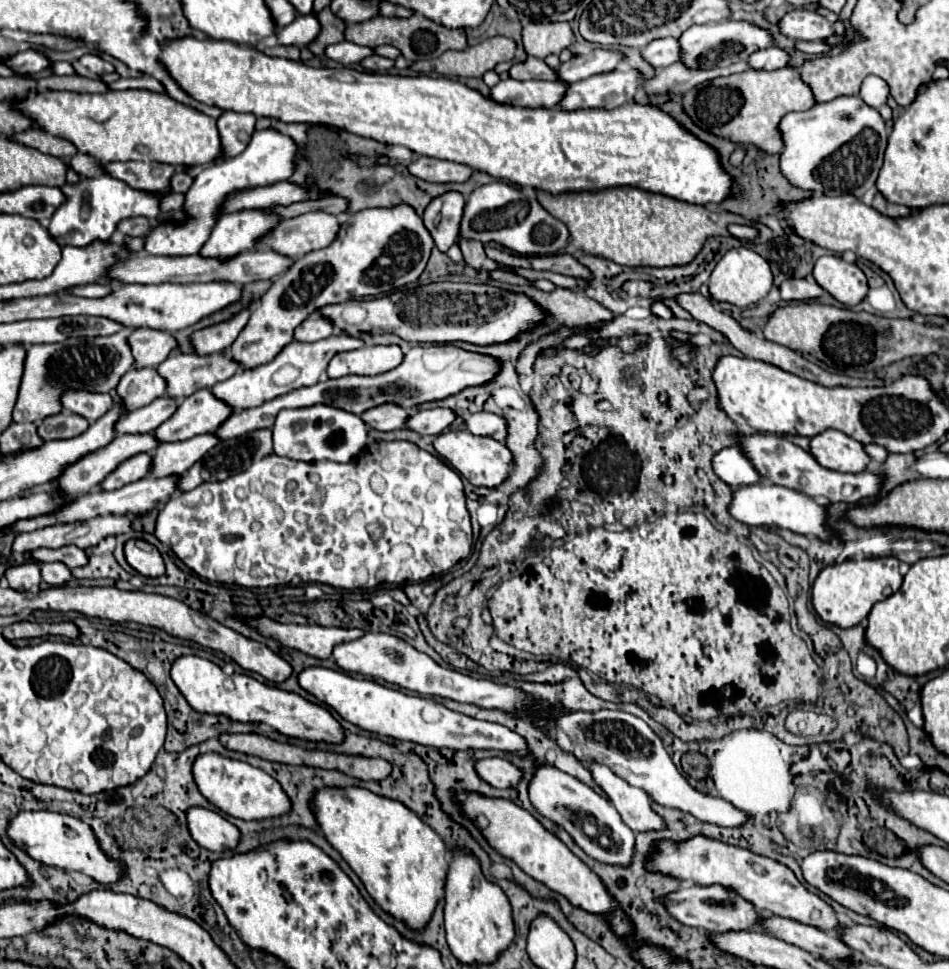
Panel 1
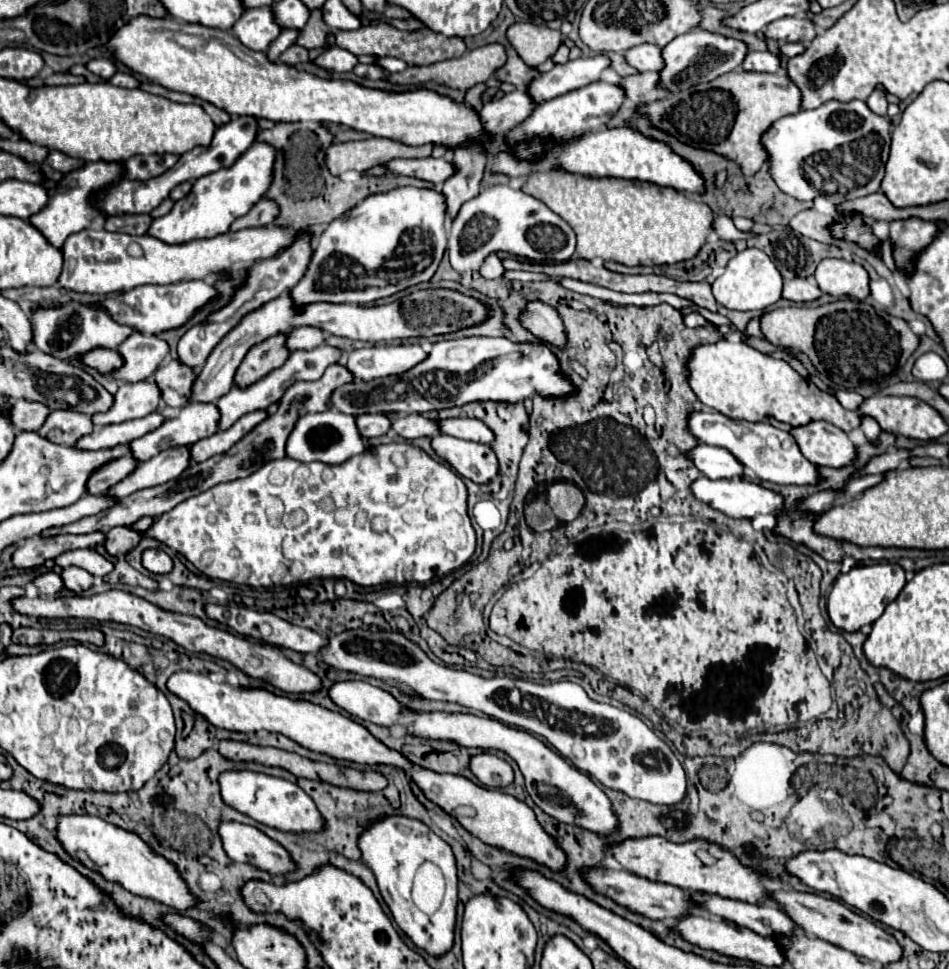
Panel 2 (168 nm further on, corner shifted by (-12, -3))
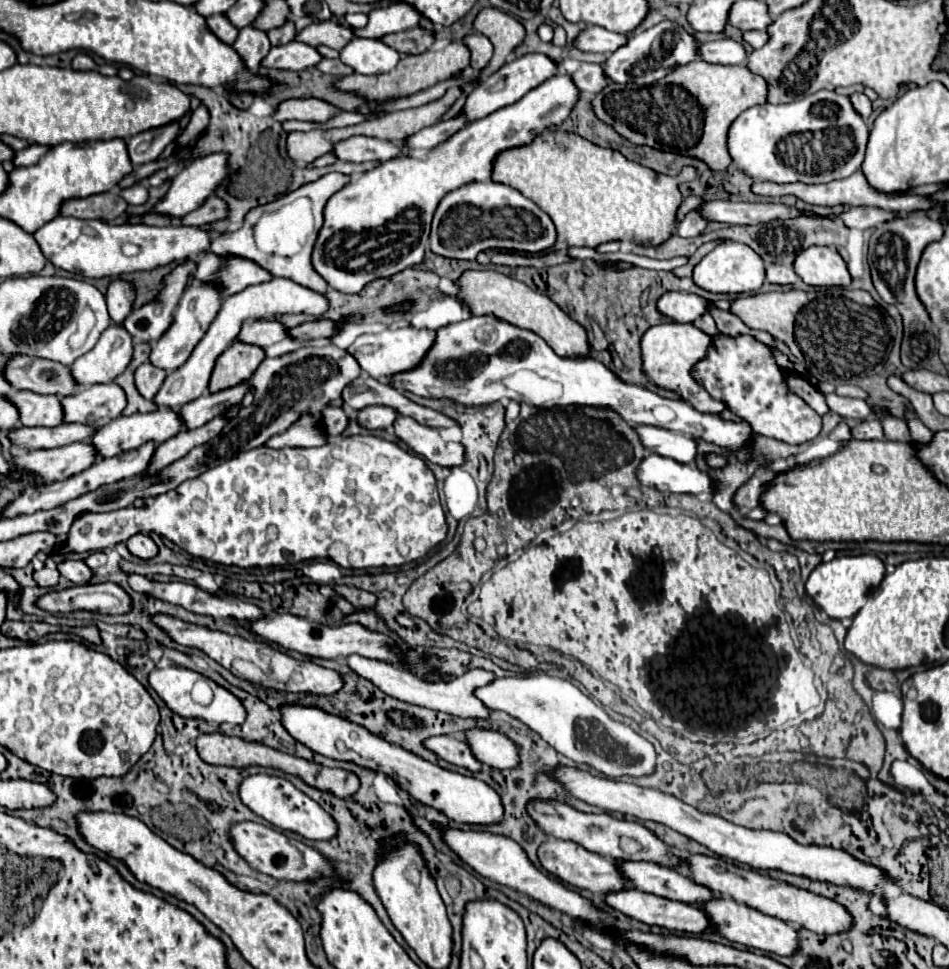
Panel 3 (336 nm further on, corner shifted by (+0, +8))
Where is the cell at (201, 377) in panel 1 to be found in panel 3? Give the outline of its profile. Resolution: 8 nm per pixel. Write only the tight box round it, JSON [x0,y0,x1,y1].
[135,362,165,400]

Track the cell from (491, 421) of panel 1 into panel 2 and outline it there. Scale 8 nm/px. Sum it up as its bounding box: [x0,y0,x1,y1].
[439,419,493,443]

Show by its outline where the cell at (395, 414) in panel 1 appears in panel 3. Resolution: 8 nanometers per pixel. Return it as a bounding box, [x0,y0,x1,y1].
[323,406,349,436]

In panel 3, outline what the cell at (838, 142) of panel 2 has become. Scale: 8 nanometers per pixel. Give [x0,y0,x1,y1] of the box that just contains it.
[729,90,869,184]

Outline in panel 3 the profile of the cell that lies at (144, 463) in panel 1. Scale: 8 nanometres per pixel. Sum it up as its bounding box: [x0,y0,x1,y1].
[19,442,99,482]

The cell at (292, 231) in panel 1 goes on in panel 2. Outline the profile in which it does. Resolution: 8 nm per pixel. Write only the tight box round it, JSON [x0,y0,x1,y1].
[59,227,295,293]

